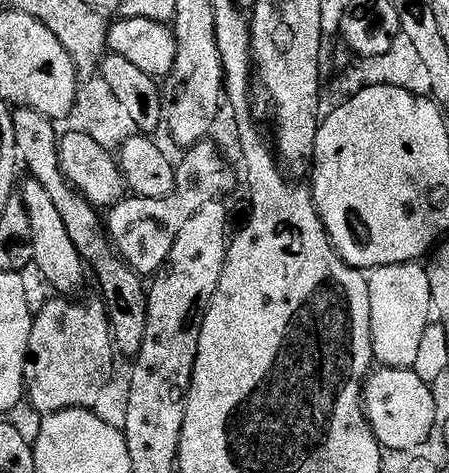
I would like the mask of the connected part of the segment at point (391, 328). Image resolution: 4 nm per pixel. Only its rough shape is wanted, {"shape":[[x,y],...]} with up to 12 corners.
{"shape":[[426,267],[374,269],[375,360],[414,369],[433,316]]}

